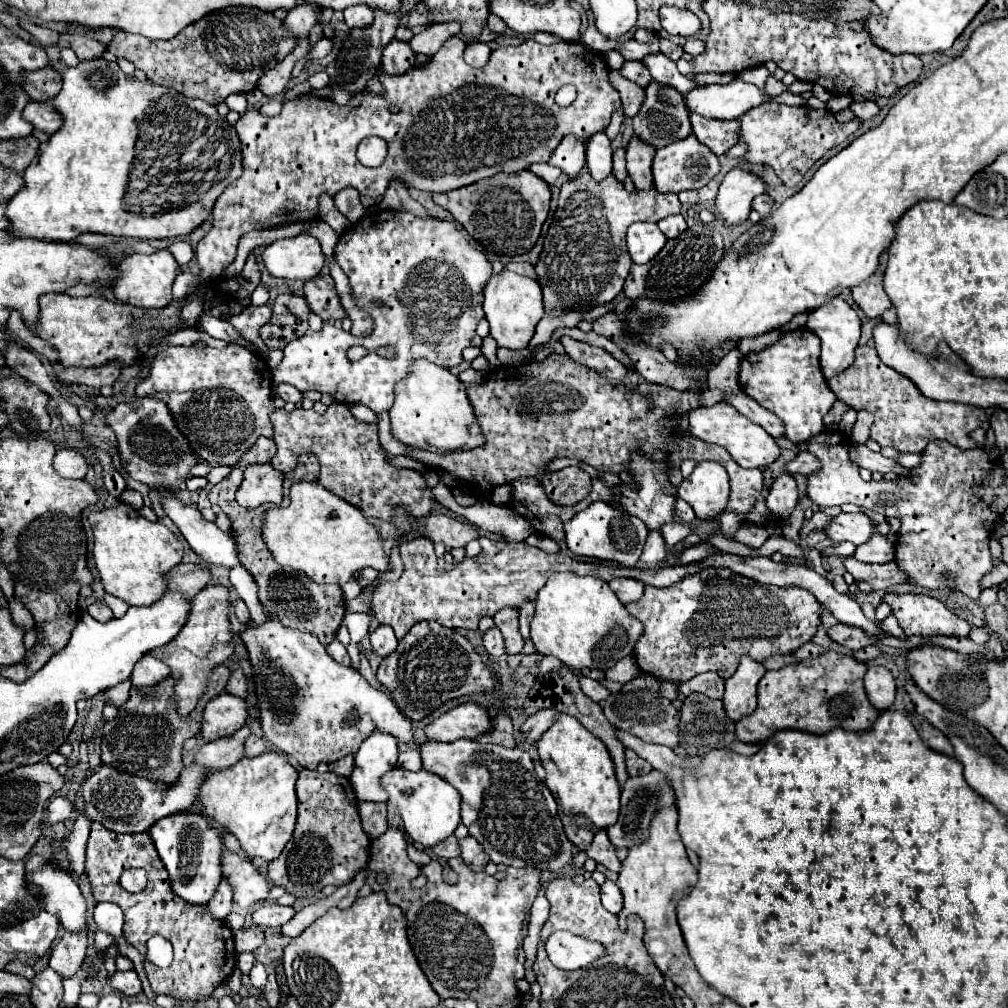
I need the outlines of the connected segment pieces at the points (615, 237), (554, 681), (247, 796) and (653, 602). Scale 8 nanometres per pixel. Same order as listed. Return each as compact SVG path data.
M588 171L562 185L558 209L550 223L534 271L544 295L546 309L572 309L586 305L612 303L622 291L624 279L630 271L630 255L626 249L626 229L634 221L660 221L670 213L680 213L680 201L674 193L634 191L626 193L624 185L614 175L604 181L594 181Z
M562 665L562 667L554 669L554 671L546 673L546 675L544 675L544 681L550 681L550 683L538 683L538 689L530 693L532 699L526 701L526 713L532 713L532 711L544 709L544 707L554 707L554 709L558 709L558 711L562 711L562 713L570 713L572 717L576 717L590 733L594 733L598 739L602 739L602 743L606 745L606 749L608 749L608 753L610 753L610 757L612 757L612 761L614 761L616 779L618 779L620 785L624 785L626 779L628 779L626 765L624 765L624 745L622 745L622 743L618 741L618 737L616 737L616 727L610 725L610 721L606 721L606 717L604 717L604 713L602 713L602 707L600 707L598 703L590 701L590 699L582 693L582 689L580 689L580 685L578 685L578 677L574 675L574 671L572 671L568 665Z
M266 751L258 757L242 757L236 765L232 765L226 771L216 771L210 773L202 785L198 787L198 803L202 805L202 813L208 819L214 819L222 829L232 833L240 847L248 853L248 857L260 857L264 861L276 859L284 845L290 841L294 823L296 823L296 779L298 771L296 767L288 761L286 755Z
M706 567L694 575L686 575L676 585L662 589L646 585L642 599L626 605L626 609L644 625L644 635L634 647L636 663L642 671L668 681L688 681L704 671L716 671L720 677L728 679L738 667L738 643L740 655L750 655L758 663L770 655L792 653L814 637L822 611L812 593L802 587L790 585L788 589L782 589L776 585L762 585L760 581L722 567Z

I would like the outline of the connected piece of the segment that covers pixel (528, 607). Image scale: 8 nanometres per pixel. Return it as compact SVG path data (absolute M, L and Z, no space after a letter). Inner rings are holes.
M524 601L522 607L518 607L520 613L520 633L524 637L524 641L530 639L530 621L534 615L534 603L532 601Z

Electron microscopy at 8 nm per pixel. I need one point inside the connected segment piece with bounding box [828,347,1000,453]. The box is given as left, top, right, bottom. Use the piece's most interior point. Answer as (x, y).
(904, 419)

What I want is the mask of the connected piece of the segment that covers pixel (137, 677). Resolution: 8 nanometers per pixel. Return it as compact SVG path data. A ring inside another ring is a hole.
M144 655L136 665L130 675L130 681L134 687L142 689L148 685L156 685L158 681L166 679L170 675L168 665L164 665L160 659L154 659L152 655Z

